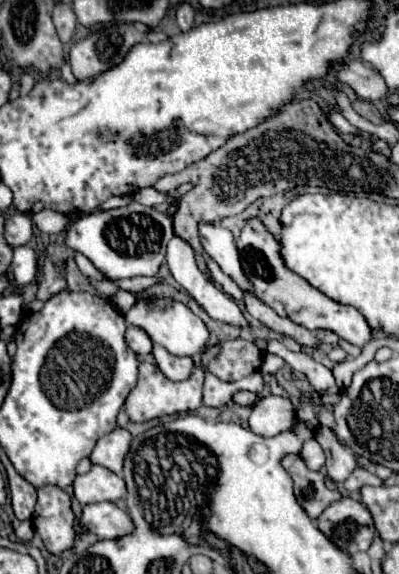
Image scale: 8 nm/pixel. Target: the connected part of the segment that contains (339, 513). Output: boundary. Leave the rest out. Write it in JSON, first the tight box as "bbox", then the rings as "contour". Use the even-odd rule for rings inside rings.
{"bbox":[317,497,377,555],"contour":[[[351,497],[333,501],[317,519],[319,531],[341,551],[353,555],[367,551],[377,537],[377,529],[369,509]]]}

